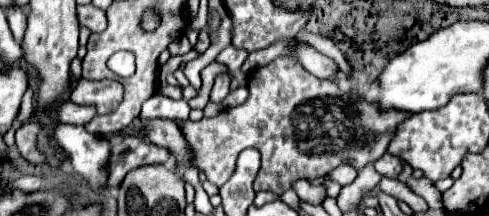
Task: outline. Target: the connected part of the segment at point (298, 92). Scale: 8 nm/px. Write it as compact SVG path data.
M284 56L268 66L262 66L254 70L248 76L248 100L236 108L226 108L214 118L202 118L200 122L188 120L182 130L190 146L194 148L198 156L200 170L208 176L208 180L216 186L222 186L236 170L236 158L244 148L256 148L262 154L262 166L258 170L258 176L254 180L254 190L270 190L278 196L282 196L286 190L292 188L296 180L316 180L326 176L330 170L334 170L340 164L352 164L354 168L362 170L368 162L378 160L386 154L388 142L392 140L392 134L396 126L408 118L410 114L404 112L380 112L374 104L360 102L340 90L334 82L324 82L306 72L294 58Z

